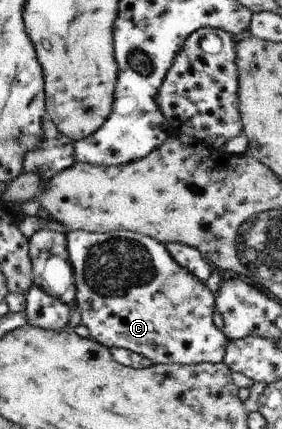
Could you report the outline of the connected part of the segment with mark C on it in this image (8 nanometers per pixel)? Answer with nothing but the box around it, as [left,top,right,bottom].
[67,231,228,365]

